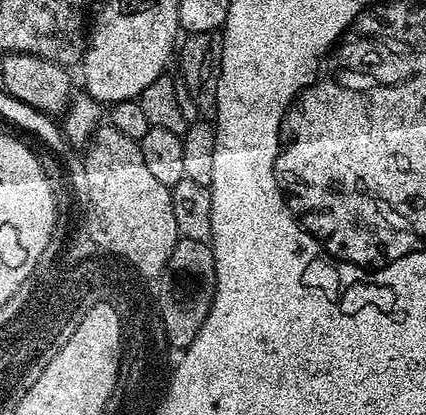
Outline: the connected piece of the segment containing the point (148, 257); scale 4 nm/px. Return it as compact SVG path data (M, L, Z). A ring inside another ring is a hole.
M101 126L95 131L81 157L84 160L87 181L93 197L98 241L107 248L115 249L115 252L122 252L128 265L140 277L158 278L169 262L169 254L173 254L173 246L177 246L181 239L173 215L171 189L157 182L157 178L153 178L153 173L145 166L145 158L141 158L139 142L110 126Z

